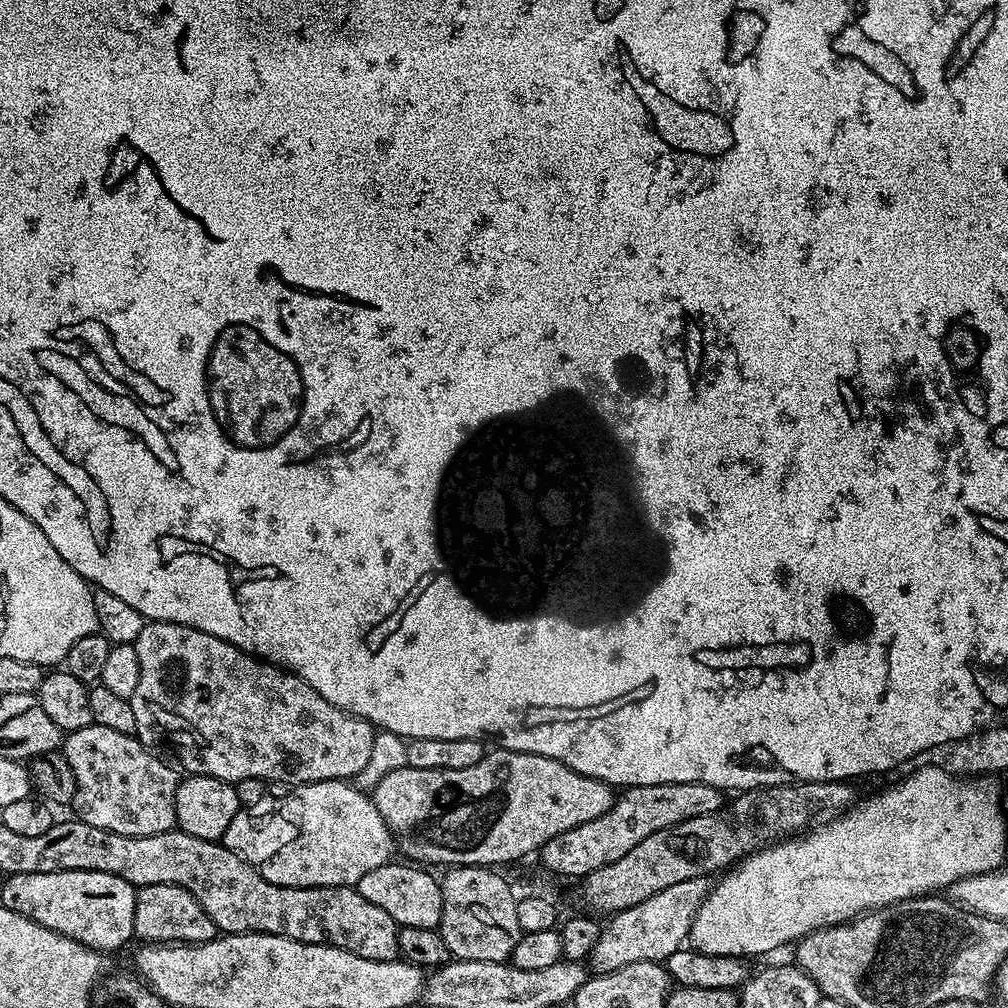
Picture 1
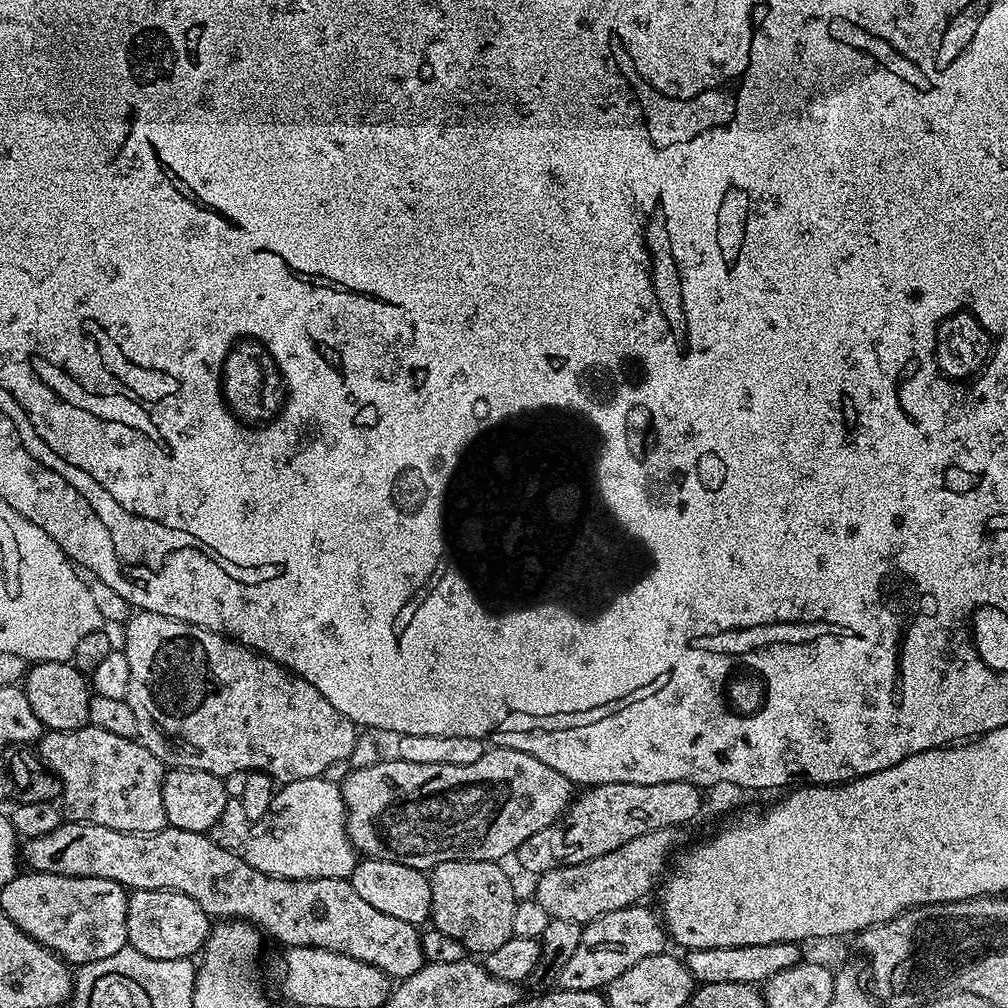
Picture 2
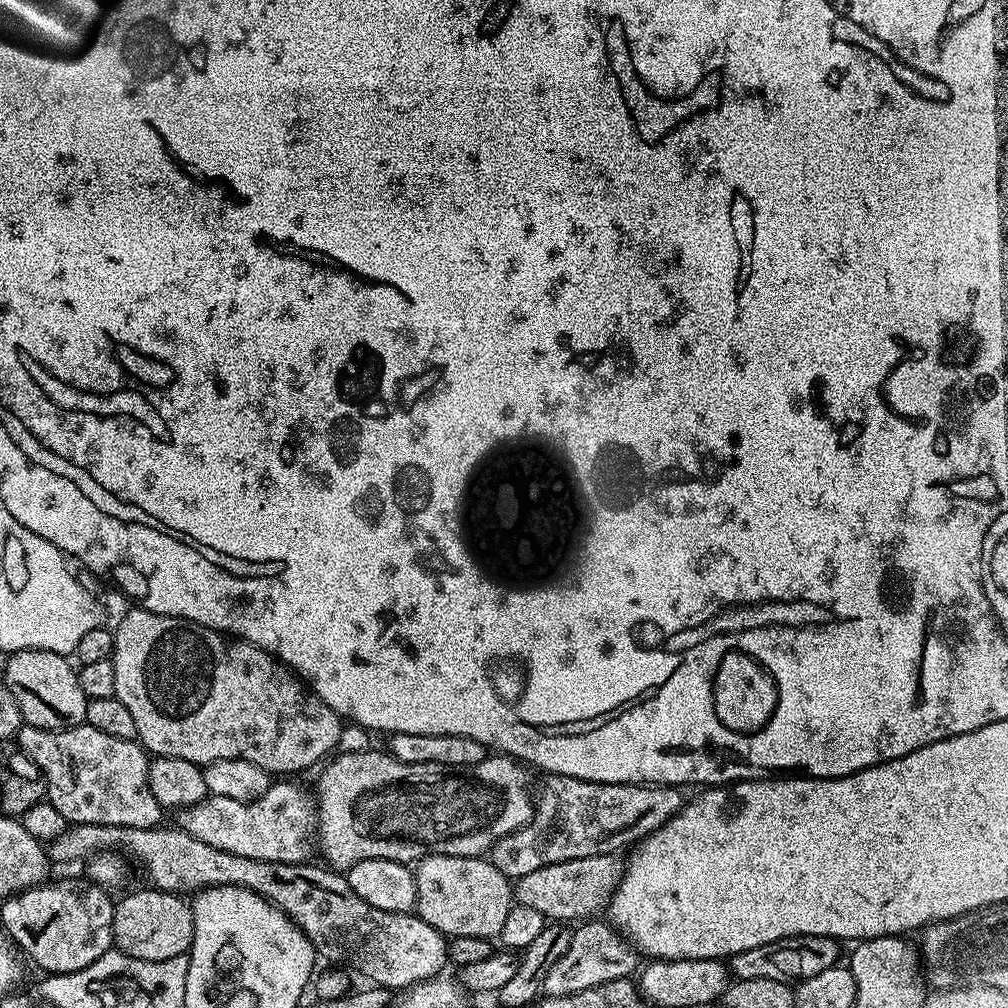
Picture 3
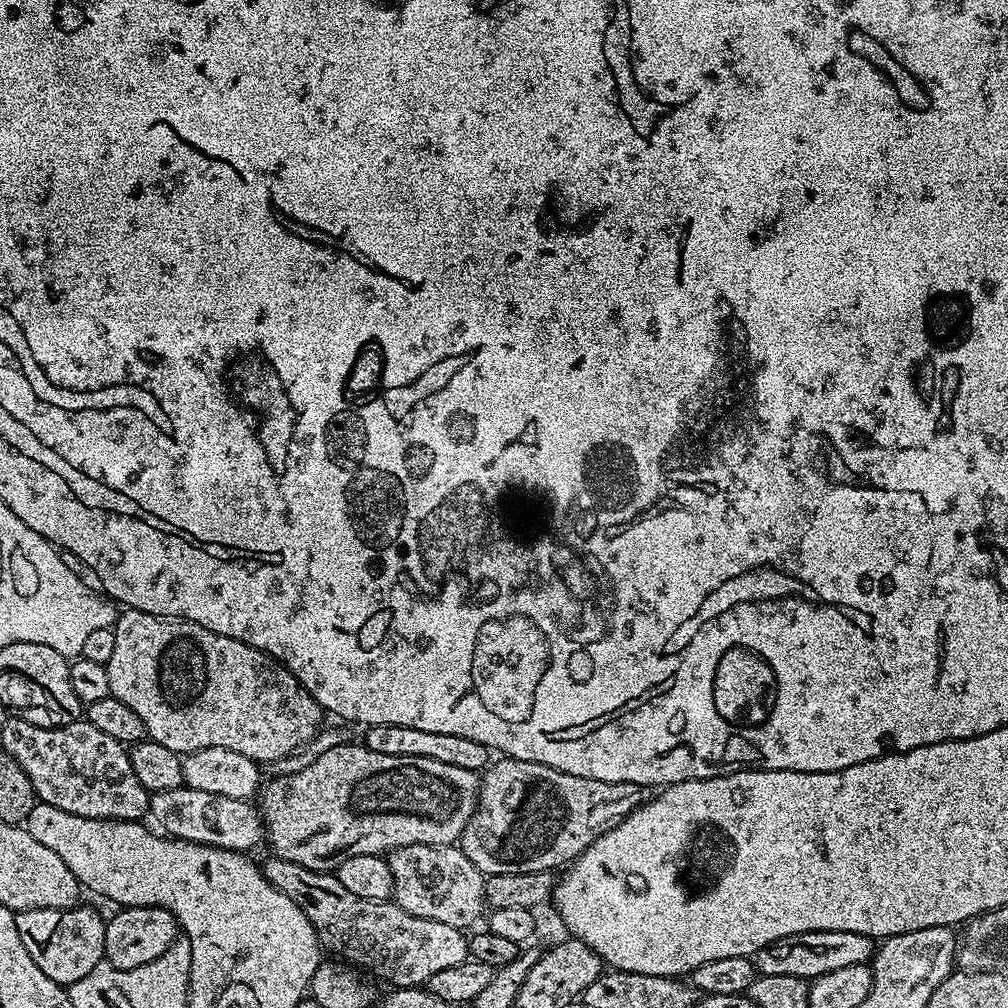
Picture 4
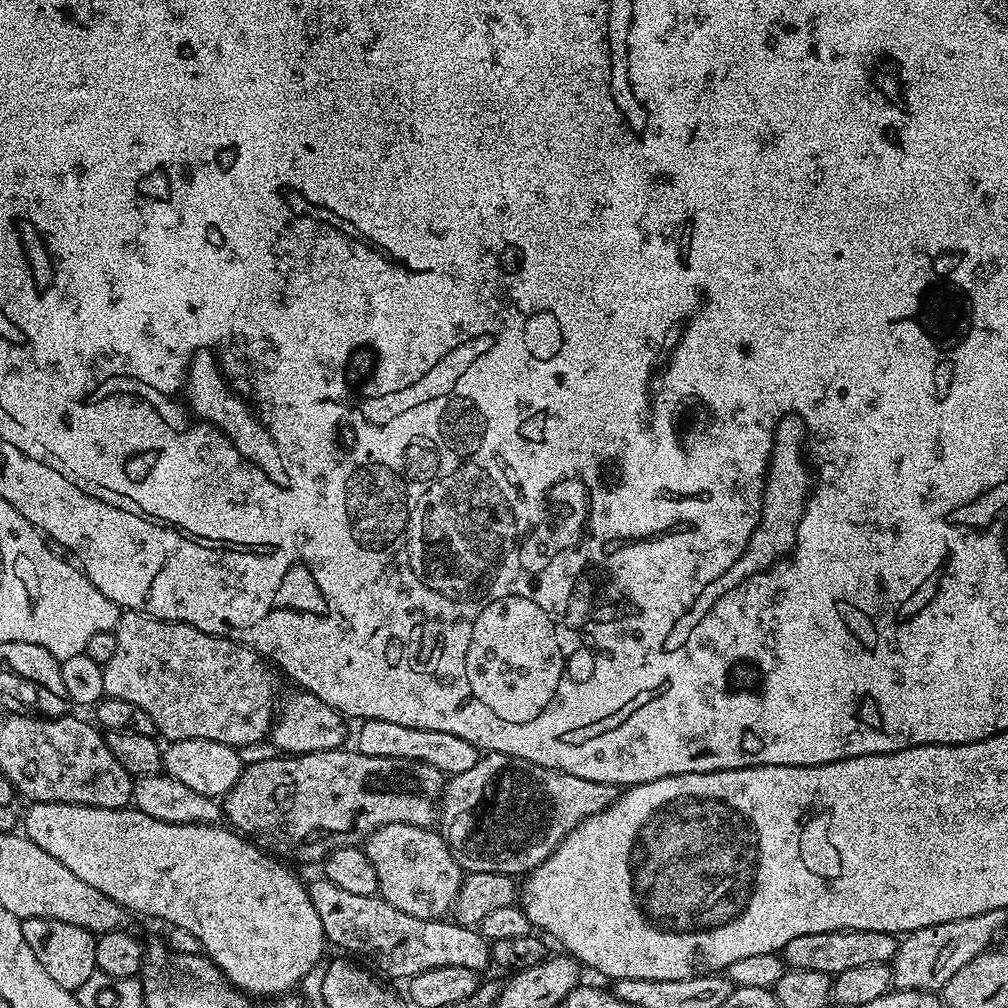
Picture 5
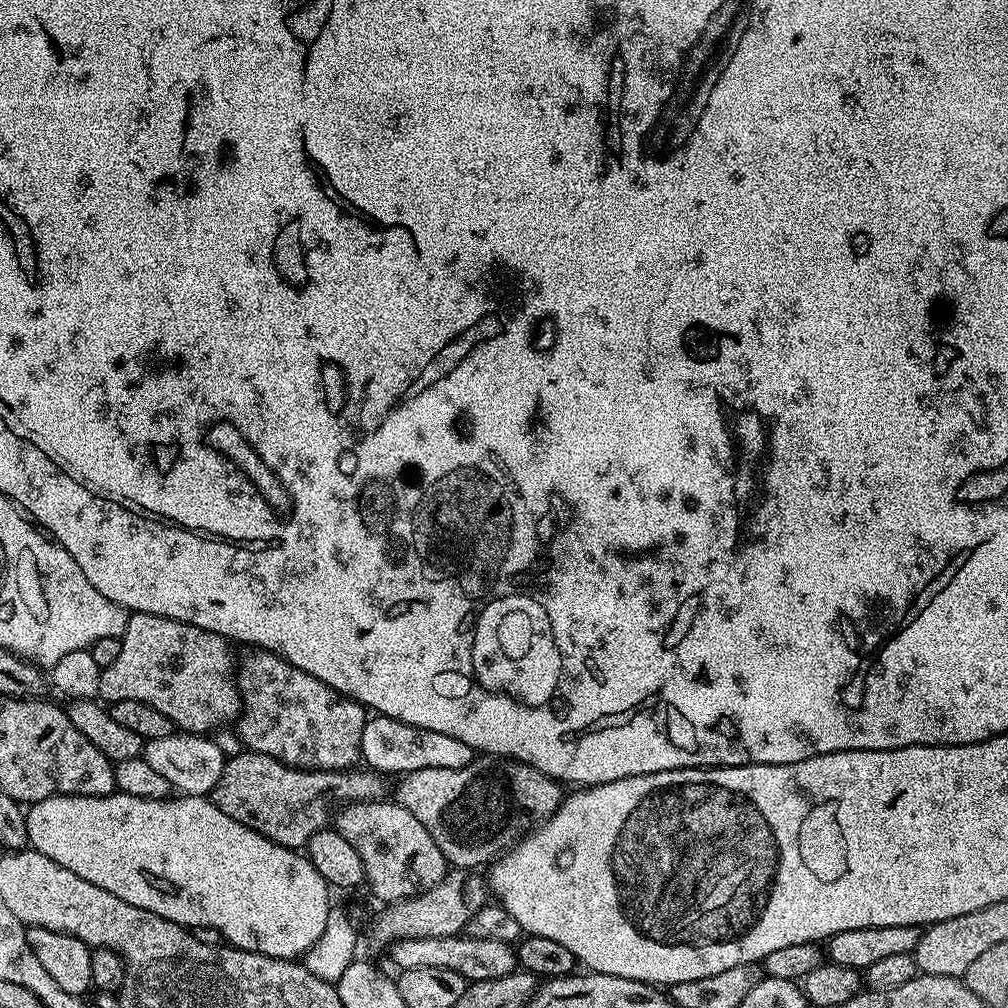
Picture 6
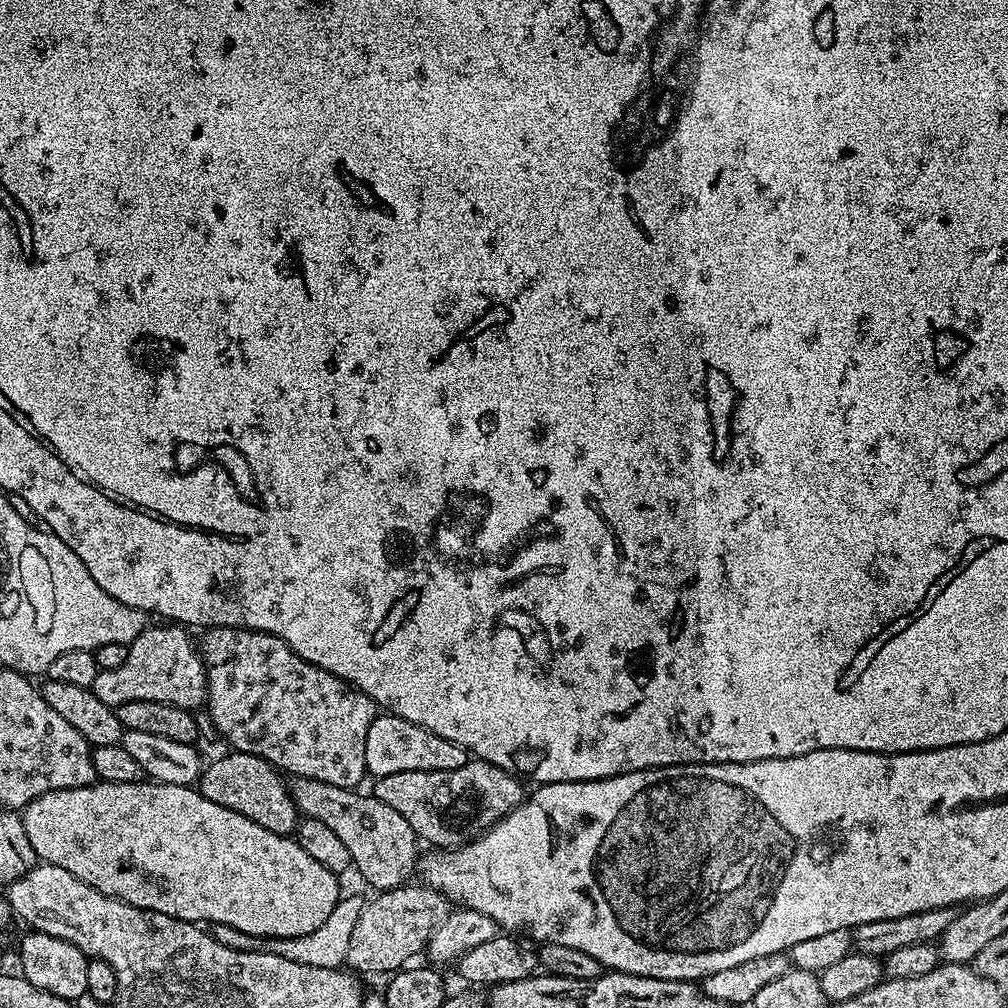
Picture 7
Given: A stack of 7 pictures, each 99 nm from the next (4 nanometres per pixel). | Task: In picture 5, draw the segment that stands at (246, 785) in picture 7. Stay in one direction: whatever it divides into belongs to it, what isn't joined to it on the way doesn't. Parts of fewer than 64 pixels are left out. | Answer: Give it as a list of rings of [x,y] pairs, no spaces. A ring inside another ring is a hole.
[[[347,747],[326,750],[325,752],[311,752],[294,756],[291,754],[277,754],[274,758],[262,762],[254,762],[243,769],[240,777],[229,792],[222,797],[222,814],[235,831],[259,842],[265,849],[270,850],[271,855],[277,858],[283,858],[285,861],[301,860],[304,864],[312,864],[323,861],[325,856],[329,856],[336,848],[347,848],[361,843],[374,830],[378,830],[387,824],[402,822],[410,826],[419,828],[432,828],[438,820],[438,805],[446,783],[446,777],[443,772],[439,772],[434,766],[426,762],[414,762],[406,758],[374,758],[370,754],[362,754],[359,750],[348,752]]]

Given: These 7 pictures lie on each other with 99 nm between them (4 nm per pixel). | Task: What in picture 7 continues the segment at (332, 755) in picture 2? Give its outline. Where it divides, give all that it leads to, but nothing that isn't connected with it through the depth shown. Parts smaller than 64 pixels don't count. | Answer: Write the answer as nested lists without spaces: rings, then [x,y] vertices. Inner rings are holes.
[[[149,626],[128,645],[126,662],[114,670],[97,674],[91,689],[106,706],[116,709],[122,702],[166,702],[179,708],[196,710],[208,699],[208,673],[200,657],[195,639],[188,637],[184,626]]]

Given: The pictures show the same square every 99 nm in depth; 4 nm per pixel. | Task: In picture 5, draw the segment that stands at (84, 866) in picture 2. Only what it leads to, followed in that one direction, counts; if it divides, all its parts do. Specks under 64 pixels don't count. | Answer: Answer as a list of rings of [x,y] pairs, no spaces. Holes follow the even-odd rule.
[[[317,878],[313,884],[309,883],[307,890],[310,900],[314,902],[314,910],[318,910],[318,918],[322,918],[325,941],[331,947],[333,944],[336,948],[345,948],[348,951],[345,953],[355,954],[357,957],[365,956],[360,958],[369,965],[377,964],[381,968],[379,971],[385,977],[393,976],[396,980],[407,982],[412,977],[422,974],[422,970],[434,970],[438,966],[466,966],[466,970],[474,970],[477,974],[483,973],[484,967],[489,967],[492,958],[490,942],[475,927],[449,922],[444,918],[439,920],[410,918],[410,914],[402,914],[402,910],[394,910],[394,906],[390,906],[390,902],[386,902],[379,894],[374,896],[349,894],[347,890],[342,890],[334,886],[334,882],[323,878]]]

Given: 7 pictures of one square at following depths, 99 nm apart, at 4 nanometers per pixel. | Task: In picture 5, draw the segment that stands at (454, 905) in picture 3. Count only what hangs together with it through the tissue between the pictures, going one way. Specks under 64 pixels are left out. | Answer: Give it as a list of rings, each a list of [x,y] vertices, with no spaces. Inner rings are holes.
[[[394,822],[374,830],[362,847],[378,873],[379,896],[390,902],[394,910],[423,920],[439,920],[453,911],[460,893],[462,869],[439,831]]]

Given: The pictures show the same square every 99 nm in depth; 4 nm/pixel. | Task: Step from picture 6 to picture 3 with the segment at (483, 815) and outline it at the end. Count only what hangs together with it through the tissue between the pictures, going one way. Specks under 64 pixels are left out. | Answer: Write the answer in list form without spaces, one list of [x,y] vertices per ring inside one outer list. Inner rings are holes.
[[[551,774],[545,775],[543,779],[544,785],[540,792],[538,788],[534,796],[532,819],[516,832],[502,838],[491,849],[492,864],[509,878],[531,874],[533,870],[542,870],[542,866],[550,866],[554,862],[619,853],[619,848],[627,849],[658,830],[666,821],[674,818],[674,814],[678,814],[686,803],[685,797],[680,797],[681,789],[670,784],[599,784]]]

